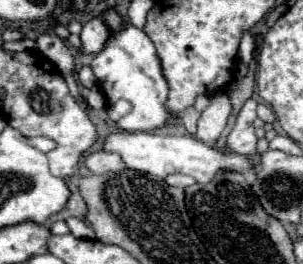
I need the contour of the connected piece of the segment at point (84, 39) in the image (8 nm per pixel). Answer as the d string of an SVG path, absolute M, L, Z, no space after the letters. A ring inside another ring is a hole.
M100 17L90 19L80 33L80 43L82 43L82 53L98 53L102 45L106 43L108 29Z

